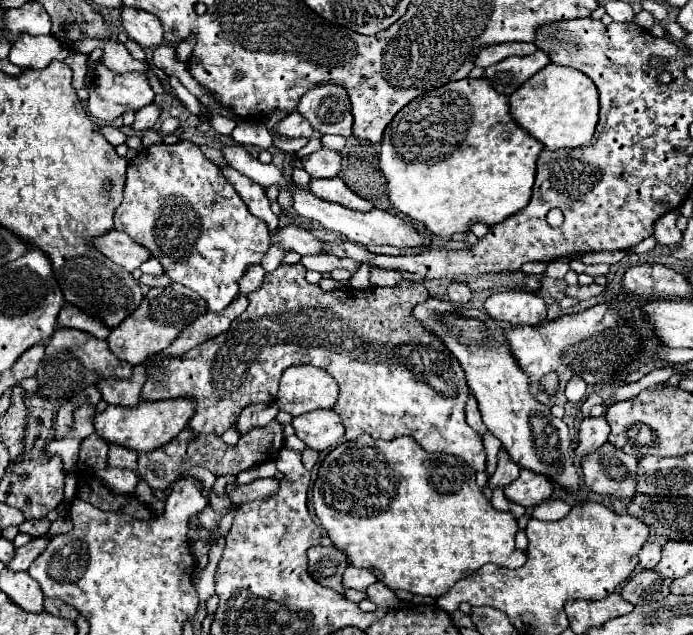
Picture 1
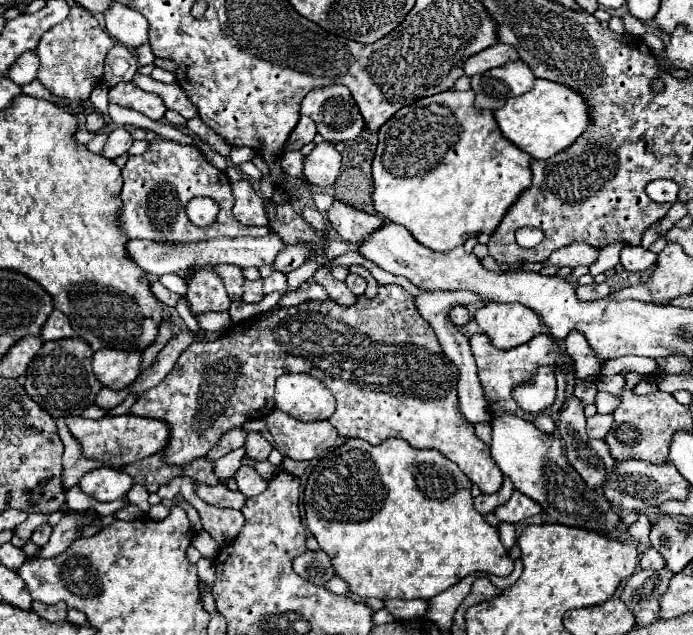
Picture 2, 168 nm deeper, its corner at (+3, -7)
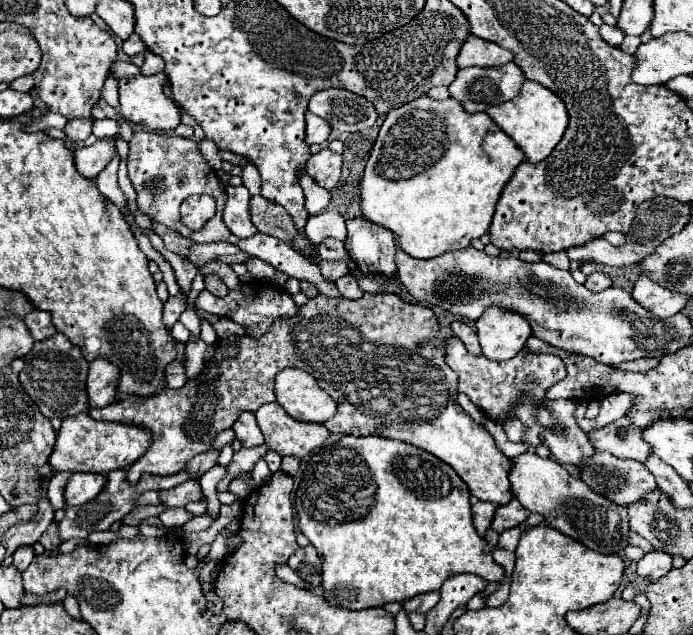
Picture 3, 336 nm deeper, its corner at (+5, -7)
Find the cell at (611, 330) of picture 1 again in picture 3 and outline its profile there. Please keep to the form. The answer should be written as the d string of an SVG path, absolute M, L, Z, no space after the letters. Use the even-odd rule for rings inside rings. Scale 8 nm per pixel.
M458 337L450 339L446 345L446 363L458 373L458 391L468 395L470 401L474 401L488 419L498 423L516 417L516 407L522 403L522 397L530 395L538 401L544 401L546 389L564 379L564 363L560 357L522 349L514 359L490 361L484 355L472 355Z

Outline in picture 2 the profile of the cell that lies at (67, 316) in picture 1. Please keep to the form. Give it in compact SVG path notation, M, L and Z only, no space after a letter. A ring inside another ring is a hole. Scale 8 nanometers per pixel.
M56 309L48 315L48 321L44 323L42 333L40 333L40 337L44 341L56 341L56 339L64 339L64 337L74 337L74 335L76 333L72 331L68 319L60 311L56 311Z

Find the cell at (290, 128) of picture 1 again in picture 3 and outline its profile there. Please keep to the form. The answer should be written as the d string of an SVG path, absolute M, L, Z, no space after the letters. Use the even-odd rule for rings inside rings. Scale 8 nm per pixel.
M310 111L306 113L306 143L324 143L330 137L330 125Z

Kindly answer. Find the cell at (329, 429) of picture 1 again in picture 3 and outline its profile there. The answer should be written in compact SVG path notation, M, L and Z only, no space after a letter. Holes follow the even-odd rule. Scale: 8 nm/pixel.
M278 403L262 405L256 411L256 419L266 445L282 457L292 455L302 459L320 447L330 435L326 425L296 421Z

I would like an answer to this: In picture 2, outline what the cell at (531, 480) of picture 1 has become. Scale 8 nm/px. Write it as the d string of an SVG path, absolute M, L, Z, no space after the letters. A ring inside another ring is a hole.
M514 491L510 501L496 509L496 517L504 523L518 523L532 515L538 515L540 511L542 511L542 507L536 501L528 499L526 495L520 495L520 491Z

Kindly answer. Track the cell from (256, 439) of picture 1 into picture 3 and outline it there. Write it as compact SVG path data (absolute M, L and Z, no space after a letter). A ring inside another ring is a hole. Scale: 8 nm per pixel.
M122 469L110 471L106 477L108 477L108 483L106 483L102 493L94 501L82 505L82 507L66 507L64 519L58 523L58 535L60 535L62 541L66 541L66 539L86 539L88 533L92 533L92 531L110 529L110 525L114 521L122 519L126 513L130 513L136 507L136 501L138 501L138 497L142 493L146 493L150 489L158 489L158 491L172 489L178 483L184 483L184 481L190 479L188 471L180 471L178 475L168 475L168 477L166 475L152 475L152 477L142 475L142 479L136 485L132 485L132 483L126 483L126 471L122 471Z

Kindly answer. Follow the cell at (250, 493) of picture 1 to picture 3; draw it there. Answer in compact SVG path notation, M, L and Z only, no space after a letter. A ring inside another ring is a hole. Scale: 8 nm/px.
M186 481L174 489L168 489L168 491L162 491L162 503L166 507L184 507L186 503L190 501L196 501L196 499L206 499L204 493L202 493L202 487L198 481Z

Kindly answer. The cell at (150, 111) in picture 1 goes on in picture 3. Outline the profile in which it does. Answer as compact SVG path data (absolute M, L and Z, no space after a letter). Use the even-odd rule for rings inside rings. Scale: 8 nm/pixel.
M98 139L94 145L76 151L74 163L84 177L98 177L98 173L108 167L114 155L116 155L116 139Z

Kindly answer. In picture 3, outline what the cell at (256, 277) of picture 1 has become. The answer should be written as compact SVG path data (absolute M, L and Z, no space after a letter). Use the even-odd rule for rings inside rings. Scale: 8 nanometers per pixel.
M204 275L204 285L206 285L206 289L212 293L212 295L216 295L216 297L226 297L228 295L228 287L222 283L222 279L218 279L216 275Z

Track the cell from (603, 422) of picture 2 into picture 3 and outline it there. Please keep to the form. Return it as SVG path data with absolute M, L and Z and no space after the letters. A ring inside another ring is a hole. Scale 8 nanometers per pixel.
M614 393L614 395L608 395L602 399L602 407L600 407L600 413L596 419L578 419L578 425L582 427L582 431L590 433L598 427L604 427L616 419L620 419L622 415L628 413L628 409L632 407L634 403L634 395L626 395L626 393Z

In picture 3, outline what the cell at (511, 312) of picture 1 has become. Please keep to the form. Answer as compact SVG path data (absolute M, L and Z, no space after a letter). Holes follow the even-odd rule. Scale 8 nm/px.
M490 307L474 321L474 325L482 353L494 361L512 359L532 335L526 317L512 311L502 311L502 307Z

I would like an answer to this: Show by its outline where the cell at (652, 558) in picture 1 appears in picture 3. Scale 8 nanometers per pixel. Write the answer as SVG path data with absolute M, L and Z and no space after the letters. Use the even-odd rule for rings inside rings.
M660 551L644 553L644 557L636 563L636 573L642 577L650 577L650 579L660 579L670 569L672 569L672 557Z

